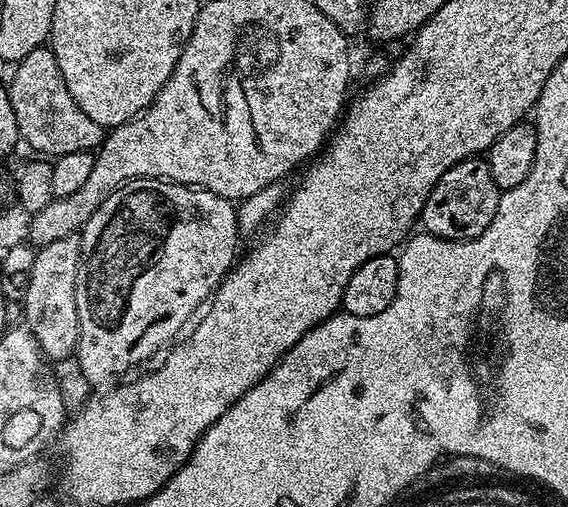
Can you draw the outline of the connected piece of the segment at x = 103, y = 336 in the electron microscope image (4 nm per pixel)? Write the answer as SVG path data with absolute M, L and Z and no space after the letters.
M135 178L124 183L123 186L119 186L110 196L106 196L106 200L102 200L98 212L94 212L94 216L90 216L90 220L80 231L78 237L80 240L80 262L76 265L74 304L78 308L80 335L76 341L74 359L76 358L77 364L80 365L81 376L90 385L96 386L92 388L111 387L117 380L123 379L125 377L123 374L127 370L134 369L139 362L146 361L151 354L158 353L157 355L159 355L177 337L175 334L184 325L186 325L185 327L189 325L188 317L196 309L199 311L211 299L216 292L216 287L220 285L220 281L232 269L238 258L238 253L236 254L236 238L238 239L236 206L229 199L218 196L209 190L202 190L194 186L179 186L176 182L164 182L161 178Z

